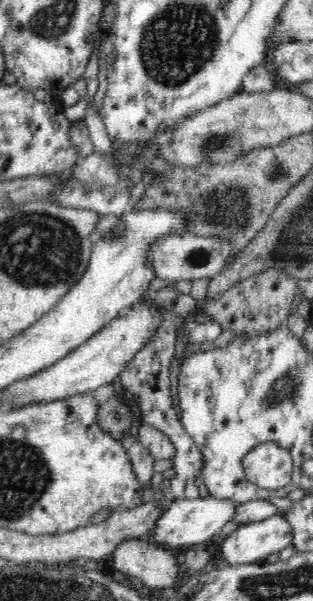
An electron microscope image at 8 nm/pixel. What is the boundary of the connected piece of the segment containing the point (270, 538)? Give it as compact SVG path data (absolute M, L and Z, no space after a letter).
M275 513L259 522L240 525L225 537L219 558L229 567L266 560L268 555L279 553L292 544L292 528L284 514Z

